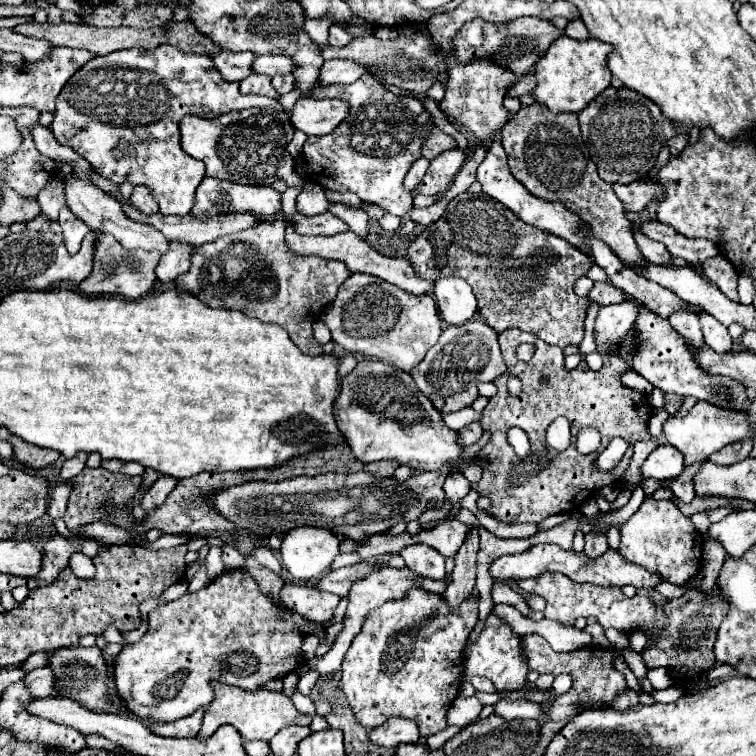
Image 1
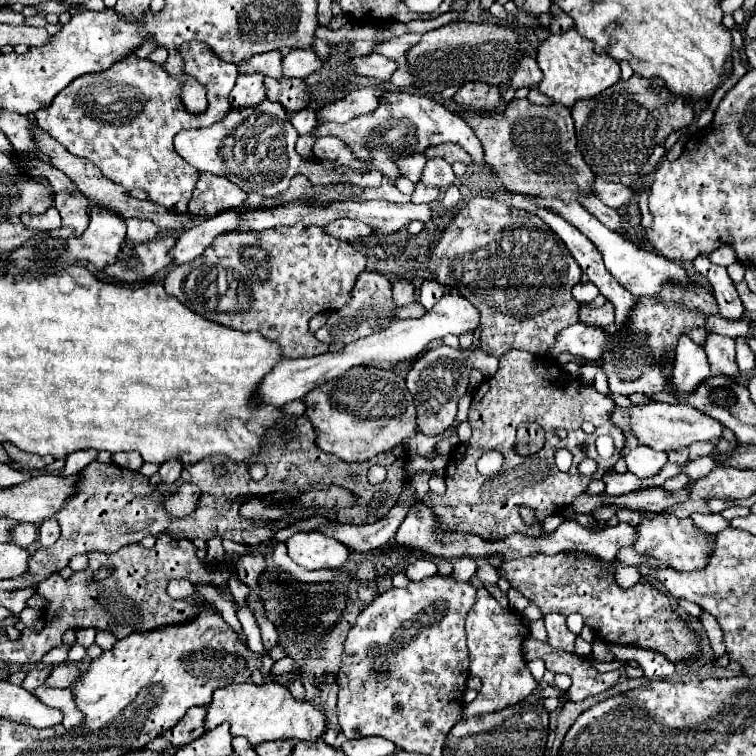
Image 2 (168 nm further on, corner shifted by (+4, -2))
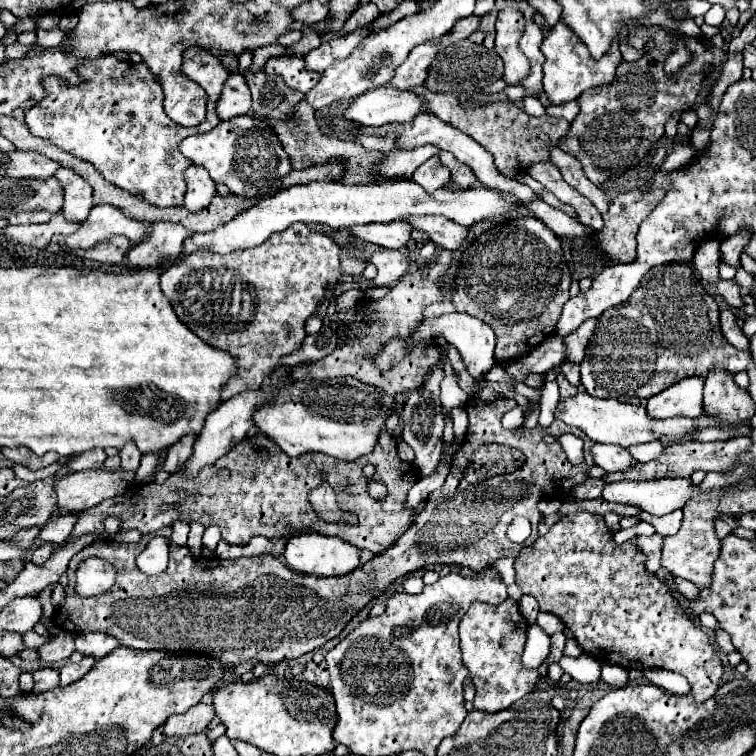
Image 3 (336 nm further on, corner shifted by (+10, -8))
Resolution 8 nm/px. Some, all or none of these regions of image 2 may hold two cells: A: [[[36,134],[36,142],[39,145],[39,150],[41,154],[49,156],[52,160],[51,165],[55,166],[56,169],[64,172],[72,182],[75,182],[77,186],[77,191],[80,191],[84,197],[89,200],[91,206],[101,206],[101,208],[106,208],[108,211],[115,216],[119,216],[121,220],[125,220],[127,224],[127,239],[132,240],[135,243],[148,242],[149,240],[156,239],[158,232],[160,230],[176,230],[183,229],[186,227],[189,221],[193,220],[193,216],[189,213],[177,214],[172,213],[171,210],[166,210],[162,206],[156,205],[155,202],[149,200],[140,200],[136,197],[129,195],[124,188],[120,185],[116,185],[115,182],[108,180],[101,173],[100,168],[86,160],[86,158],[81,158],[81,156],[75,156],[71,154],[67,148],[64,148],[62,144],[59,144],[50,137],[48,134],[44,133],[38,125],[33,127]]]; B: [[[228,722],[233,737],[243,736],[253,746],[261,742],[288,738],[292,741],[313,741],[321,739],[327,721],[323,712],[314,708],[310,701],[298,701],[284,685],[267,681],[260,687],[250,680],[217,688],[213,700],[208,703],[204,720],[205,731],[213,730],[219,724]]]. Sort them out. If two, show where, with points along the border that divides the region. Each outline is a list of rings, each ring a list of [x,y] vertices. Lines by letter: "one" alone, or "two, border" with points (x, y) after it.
A: two, border (126, 221), (134, 217), (148, 218), (161, 229)
B: one

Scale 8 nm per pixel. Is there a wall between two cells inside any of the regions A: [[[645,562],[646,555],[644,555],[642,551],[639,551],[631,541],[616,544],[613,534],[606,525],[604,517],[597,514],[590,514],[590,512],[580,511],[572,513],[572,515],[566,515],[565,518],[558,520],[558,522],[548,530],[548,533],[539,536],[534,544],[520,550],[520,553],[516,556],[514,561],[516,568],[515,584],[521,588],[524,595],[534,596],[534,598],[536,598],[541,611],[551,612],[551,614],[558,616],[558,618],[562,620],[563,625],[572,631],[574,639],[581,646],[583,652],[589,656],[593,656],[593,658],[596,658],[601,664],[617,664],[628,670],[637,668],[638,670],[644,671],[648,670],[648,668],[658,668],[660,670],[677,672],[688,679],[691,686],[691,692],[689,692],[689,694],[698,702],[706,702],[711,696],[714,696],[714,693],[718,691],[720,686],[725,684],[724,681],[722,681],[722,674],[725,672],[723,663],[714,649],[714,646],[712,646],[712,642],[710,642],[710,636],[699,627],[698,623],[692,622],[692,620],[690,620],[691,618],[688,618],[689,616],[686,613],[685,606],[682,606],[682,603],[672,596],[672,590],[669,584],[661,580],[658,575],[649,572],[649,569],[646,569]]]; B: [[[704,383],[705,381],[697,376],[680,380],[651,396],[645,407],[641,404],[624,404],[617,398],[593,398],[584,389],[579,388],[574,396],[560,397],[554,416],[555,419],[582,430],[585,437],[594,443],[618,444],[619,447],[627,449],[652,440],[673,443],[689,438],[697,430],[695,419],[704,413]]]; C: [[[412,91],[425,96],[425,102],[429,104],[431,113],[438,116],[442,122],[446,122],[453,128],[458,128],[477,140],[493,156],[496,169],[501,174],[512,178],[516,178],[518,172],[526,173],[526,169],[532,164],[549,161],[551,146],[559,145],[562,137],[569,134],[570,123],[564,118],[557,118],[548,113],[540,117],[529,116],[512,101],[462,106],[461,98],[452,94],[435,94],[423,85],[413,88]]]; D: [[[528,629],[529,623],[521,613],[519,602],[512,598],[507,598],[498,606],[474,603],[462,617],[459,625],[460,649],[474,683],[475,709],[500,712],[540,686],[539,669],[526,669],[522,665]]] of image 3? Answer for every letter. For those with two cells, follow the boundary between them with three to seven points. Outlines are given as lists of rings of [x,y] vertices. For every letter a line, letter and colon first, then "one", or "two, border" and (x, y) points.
A: one
B: two, border (645, 406), (645, 411), (651, 418), (683, 415), (694, 419)
C: one
D: one

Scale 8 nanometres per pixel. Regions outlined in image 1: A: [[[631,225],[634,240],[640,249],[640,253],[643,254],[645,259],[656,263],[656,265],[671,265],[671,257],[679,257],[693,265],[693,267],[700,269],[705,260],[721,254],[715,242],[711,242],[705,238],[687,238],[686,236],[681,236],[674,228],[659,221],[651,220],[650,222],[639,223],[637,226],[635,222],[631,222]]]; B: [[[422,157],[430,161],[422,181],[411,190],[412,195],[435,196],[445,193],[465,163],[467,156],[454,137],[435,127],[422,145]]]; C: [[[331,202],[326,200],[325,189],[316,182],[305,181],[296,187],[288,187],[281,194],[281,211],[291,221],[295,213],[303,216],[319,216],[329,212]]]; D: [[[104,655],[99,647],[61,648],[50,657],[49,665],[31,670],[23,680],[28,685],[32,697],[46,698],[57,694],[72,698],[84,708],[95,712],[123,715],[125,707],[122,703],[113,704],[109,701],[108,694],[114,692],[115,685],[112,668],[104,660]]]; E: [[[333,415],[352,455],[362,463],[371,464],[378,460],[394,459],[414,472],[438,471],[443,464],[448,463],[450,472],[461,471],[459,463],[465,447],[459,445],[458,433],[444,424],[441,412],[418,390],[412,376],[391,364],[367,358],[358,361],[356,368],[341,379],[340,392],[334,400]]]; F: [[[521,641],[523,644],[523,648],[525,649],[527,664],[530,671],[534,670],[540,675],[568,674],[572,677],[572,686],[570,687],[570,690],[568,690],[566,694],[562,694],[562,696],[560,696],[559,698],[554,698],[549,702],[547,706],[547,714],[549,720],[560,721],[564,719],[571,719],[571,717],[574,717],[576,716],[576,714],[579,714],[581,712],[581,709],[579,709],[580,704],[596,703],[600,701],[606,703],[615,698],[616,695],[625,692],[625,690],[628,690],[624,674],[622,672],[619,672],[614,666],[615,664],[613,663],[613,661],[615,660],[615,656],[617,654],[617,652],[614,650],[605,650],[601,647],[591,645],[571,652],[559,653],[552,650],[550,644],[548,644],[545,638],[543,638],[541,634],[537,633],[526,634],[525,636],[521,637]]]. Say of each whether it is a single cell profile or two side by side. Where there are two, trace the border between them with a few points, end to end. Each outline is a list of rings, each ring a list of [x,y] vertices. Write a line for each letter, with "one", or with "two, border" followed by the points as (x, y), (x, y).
A: two, border (637, 225), (637, 228), (649, 238), (659, 241), (671, 256)
B: two, border (458, 148), (447, 149), (430, 161)
C: two, border (303, 183), (301, 190), (295, 198), (296, 212)
D: two, border (49, 665), (54, 676), (56, 693)
E: one
F: one

